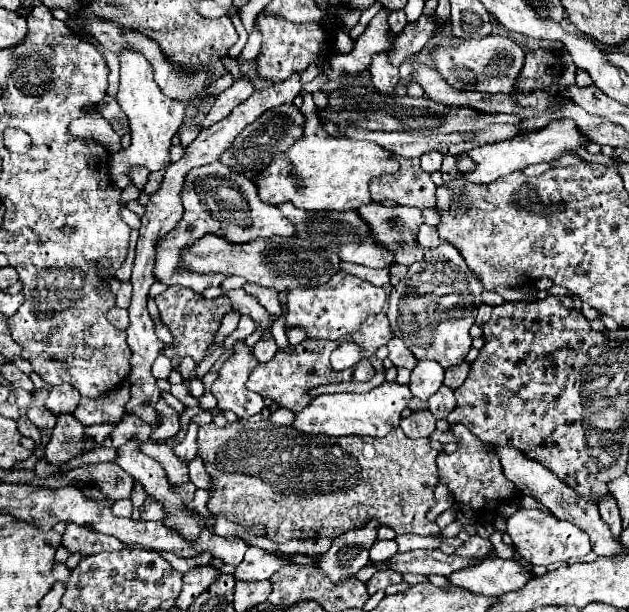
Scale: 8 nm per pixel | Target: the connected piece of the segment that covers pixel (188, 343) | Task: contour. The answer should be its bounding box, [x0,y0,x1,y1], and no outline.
[156,286,232,364]

